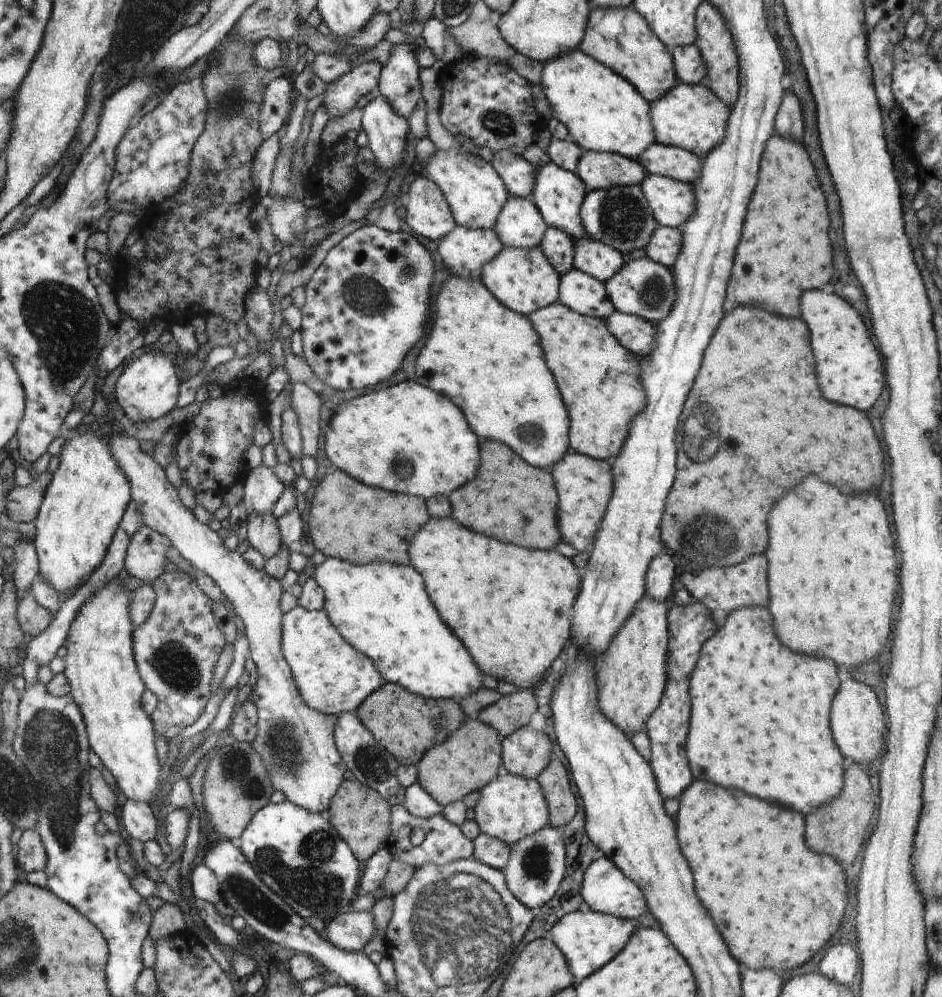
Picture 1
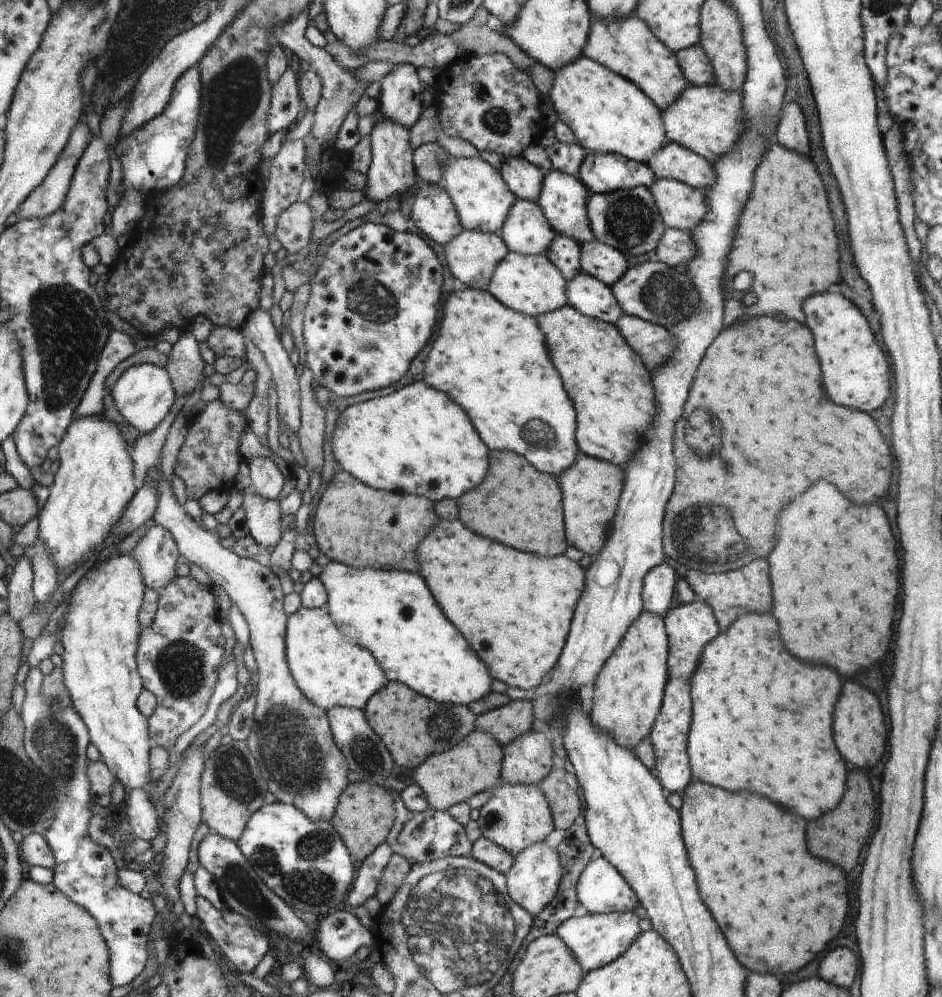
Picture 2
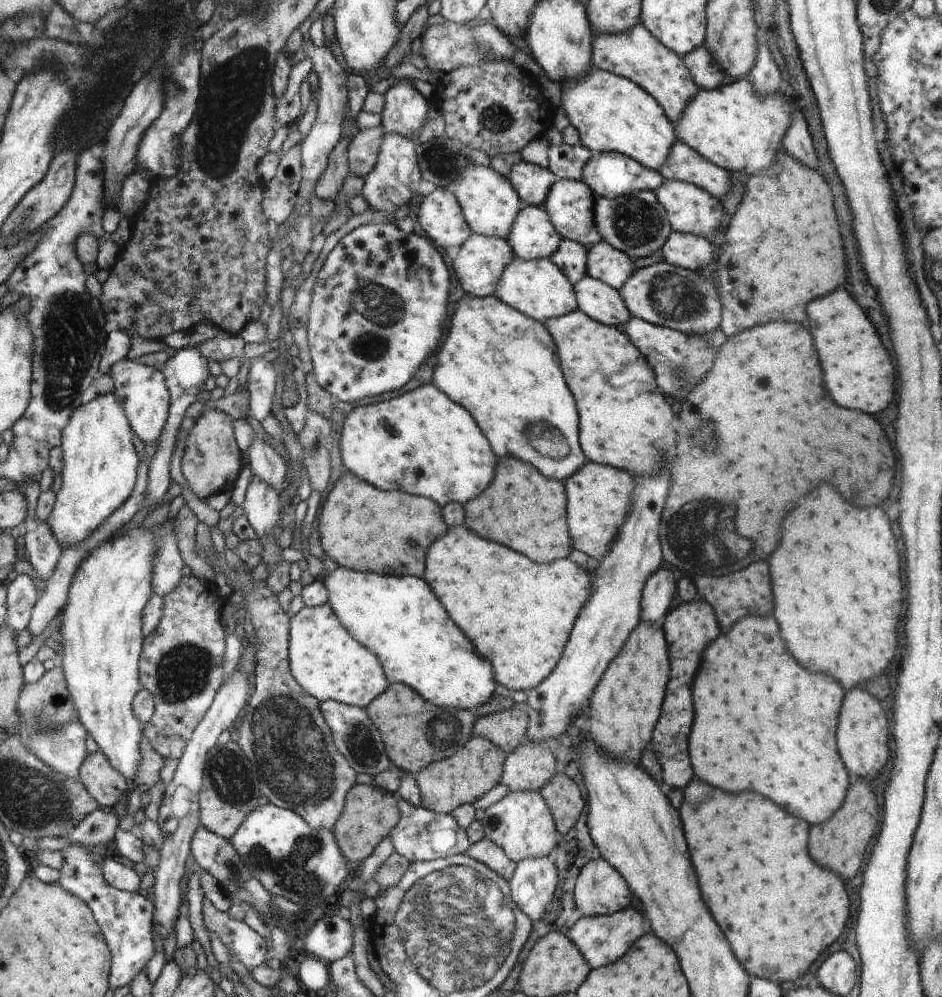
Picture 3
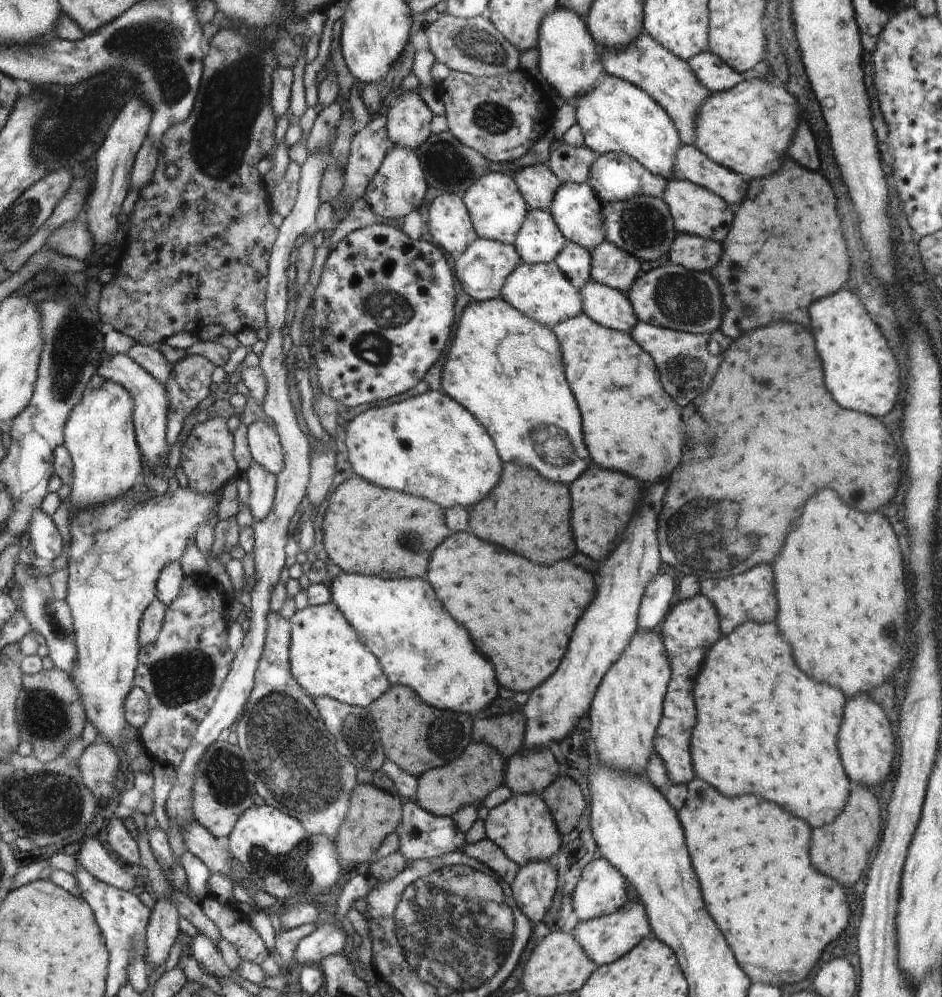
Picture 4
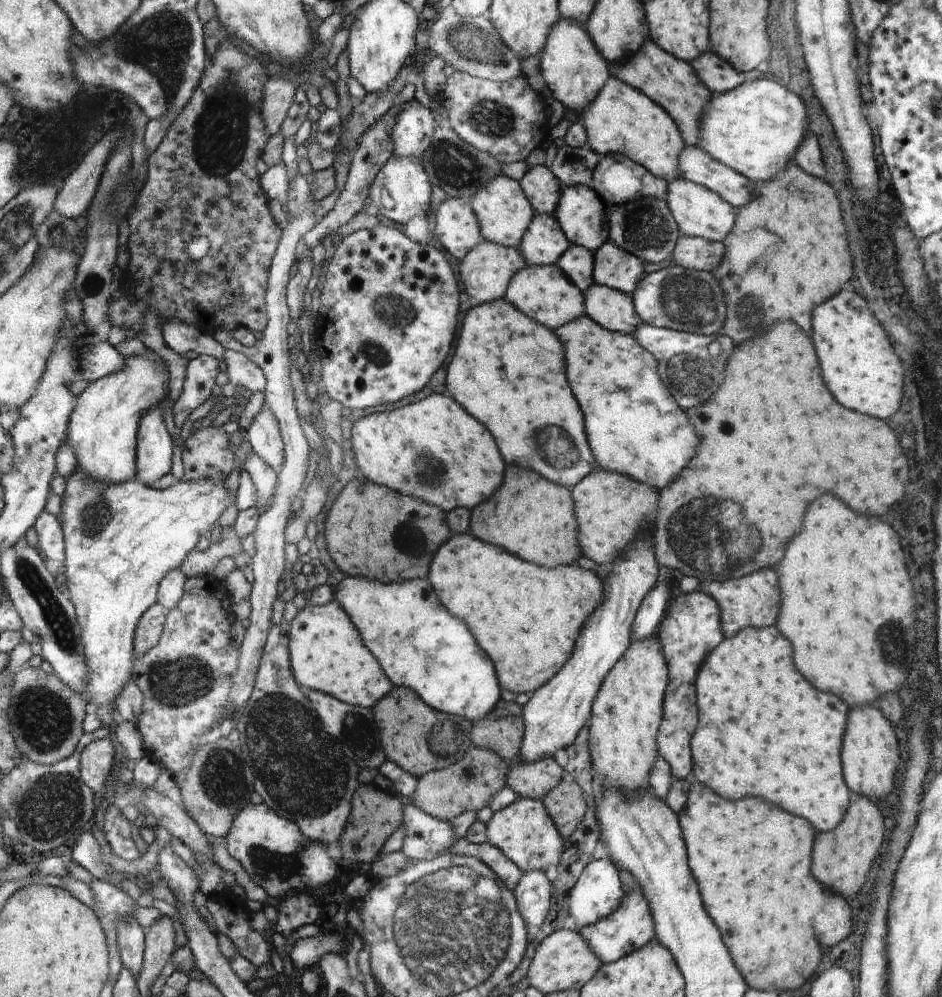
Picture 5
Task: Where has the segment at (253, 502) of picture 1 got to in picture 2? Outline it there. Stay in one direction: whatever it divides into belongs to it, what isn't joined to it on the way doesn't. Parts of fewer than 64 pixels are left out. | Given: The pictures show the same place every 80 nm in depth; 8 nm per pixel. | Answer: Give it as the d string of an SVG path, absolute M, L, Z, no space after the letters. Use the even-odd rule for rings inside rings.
M254 457L249 462L252 485L245 490L268 500L278 498L278 494L284 488L284 477L269 457Z

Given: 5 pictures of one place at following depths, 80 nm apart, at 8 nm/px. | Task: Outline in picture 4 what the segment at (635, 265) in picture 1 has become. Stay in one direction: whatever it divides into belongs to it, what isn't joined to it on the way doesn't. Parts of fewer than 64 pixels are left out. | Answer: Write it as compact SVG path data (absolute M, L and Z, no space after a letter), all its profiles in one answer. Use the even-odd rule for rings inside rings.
M671 262L640 275L626 295L639 320L646 324L697 335L711 333L723 324L722 288L706 271L689 271Z

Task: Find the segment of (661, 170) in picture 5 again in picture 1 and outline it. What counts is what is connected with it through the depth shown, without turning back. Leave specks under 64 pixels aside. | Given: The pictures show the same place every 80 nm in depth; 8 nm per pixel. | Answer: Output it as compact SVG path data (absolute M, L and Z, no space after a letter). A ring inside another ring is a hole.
M579 49L566 56L546 61L540 85L547 96L555 116L569 130L569 136L584 150L616 153L638 159L652 144L656 144L656 130L651 118L651 104L631 82L616 74L611 67L604 66L591 55Z

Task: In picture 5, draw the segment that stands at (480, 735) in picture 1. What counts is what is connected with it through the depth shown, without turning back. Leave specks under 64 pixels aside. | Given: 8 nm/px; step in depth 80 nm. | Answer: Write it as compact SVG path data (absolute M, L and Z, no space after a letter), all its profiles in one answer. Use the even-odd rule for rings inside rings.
M472 745L459 762L441 770L432 770L418 779L412 804L434 818L451 821L464 811L477 812L488 807L488 802L506 786L506 774L508 764L502 762L494 750Z

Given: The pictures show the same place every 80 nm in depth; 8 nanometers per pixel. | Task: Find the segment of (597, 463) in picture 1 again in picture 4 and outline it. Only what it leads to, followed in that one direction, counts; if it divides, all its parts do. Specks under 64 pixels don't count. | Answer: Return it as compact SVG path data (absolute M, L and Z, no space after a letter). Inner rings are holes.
M594 462L578 480L572 482L572 530L576 532L576 544L580 546L582 554L605 562L615 552L614 548L618 548L622 542L622 530L628 514L632 514L636 508L640 488L640 482L631 475L605 469Z

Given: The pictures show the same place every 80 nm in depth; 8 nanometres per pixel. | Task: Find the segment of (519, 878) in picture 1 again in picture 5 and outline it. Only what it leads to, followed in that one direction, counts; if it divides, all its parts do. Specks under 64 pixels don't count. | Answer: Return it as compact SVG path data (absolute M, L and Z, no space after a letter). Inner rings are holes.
M532 870L532 872L524 872L523 876L518 880L516 888L514 888L513 894L517 901L518 911L531 929L529 936L533 935L534 930L542 926L542 922L546 920L546 914L550 912L550 898L552 898L551 879L549 872Z

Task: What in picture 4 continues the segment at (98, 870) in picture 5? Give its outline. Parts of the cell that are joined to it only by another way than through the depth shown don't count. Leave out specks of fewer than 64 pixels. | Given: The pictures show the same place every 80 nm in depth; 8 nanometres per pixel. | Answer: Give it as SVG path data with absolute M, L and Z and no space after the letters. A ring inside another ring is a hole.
M86 837L80 842L77 853L71 851L78 864L86 867L97 879L120 890L130 890L135 885L135 873L114 862L97 837Z

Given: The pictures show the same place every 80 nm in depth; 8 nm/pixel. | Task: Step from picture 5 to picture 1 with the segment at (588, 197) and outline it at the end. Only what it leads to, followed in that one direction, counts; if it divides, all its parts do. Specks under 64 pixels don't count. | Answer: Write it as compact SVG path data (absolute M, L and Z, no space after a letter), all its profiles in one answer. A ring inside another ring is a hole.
M552 161L543 167L536 168L536 172L537 178L531 199L539 207L547 225L560 229L577 240L588 237L585 233L584 222L581 221L581 210L586 200L583 180L580 180L572 171L557 167Z

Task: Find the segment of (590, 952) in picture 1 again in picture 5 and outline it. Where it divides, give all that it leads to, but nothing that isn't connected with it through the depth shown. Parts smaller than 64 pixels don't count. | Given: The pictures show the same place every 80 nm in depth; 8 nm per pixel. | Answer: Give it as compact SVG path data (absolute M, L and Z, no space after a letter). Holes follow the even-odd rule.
M640 887L632 890L624 897L623 904L610 914L607 918L580 928L579 934L583 936L592 952L603 964L619 961L636 950L643 949L645 945L656 940L655 922L651 915L651 908L648 906L647 898L644 898Z

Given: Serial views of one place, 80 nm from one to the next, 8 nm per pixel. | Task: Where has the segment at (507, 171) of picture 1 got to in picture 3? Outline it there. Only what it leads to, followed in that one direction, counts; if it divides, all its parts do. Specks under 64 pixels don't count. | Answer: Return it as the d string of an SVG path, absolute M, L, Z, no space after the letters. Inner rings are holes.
M526 161L516 164L507 177L528 205L543 205L558 180L550 169Z

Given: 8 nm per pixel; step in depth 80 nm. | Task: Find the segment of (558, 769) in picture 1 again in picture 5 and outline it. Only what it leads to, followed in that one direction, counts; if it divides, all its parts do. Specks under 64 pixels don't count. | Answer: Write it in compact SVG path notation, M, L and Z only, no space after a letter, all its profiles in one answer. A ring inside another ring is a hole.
M567 779L541 800L561 837L571 837L586 814L586 800L580 786L571 779L568 784Z

